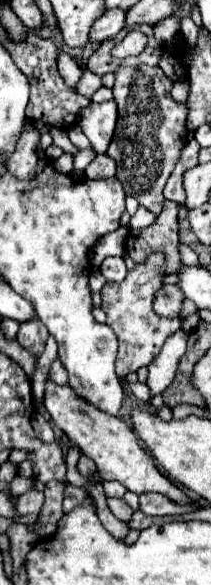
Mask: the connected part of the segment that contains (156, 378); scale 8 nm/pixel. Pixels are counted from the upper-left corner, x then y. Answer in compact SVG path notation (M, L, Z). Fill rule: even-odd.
M179 329L164 343L161 353L149 363L149 391L151 397L163 393L172 383L178 370L179 360L185 354L189 334Z

